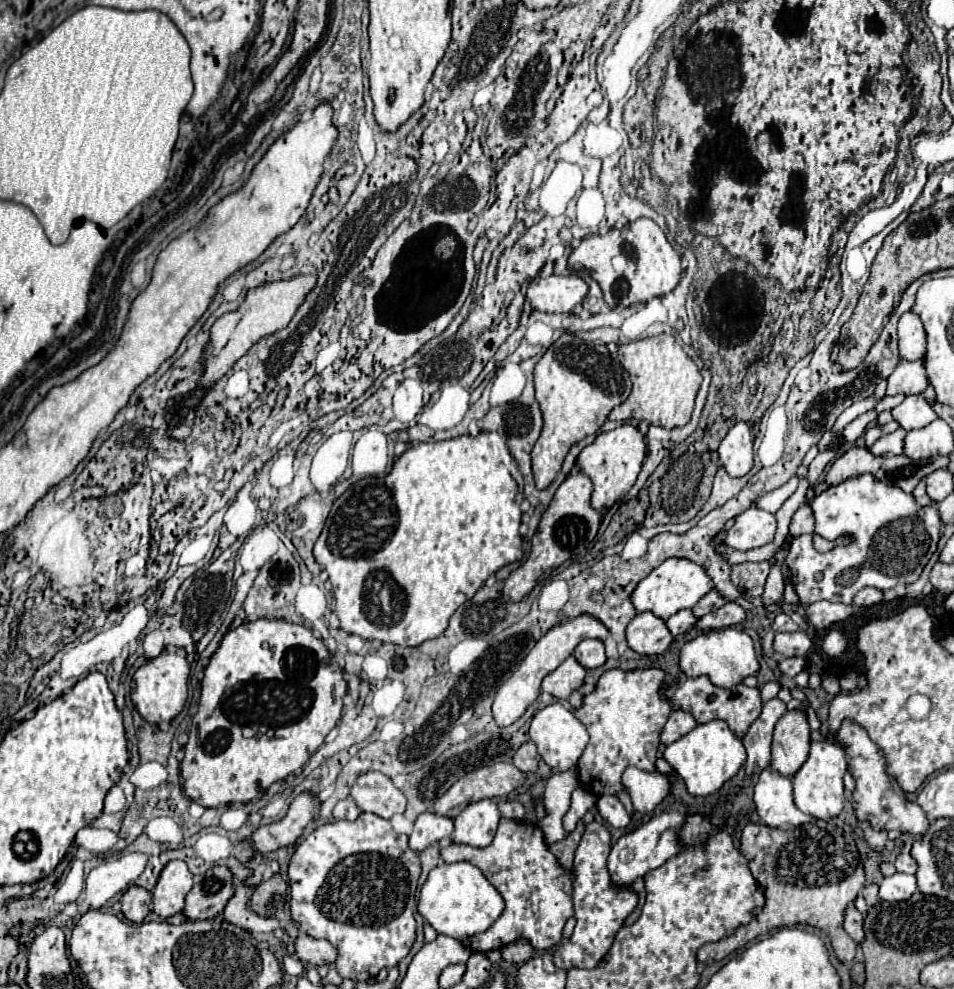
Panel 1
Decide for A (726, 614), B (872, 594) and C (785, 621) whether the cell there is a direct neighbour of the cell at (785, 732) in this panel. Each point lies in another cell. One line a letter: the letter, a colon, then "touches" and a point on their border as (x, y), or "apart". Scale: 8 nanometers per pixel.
A: apart
B: apart
C: apart

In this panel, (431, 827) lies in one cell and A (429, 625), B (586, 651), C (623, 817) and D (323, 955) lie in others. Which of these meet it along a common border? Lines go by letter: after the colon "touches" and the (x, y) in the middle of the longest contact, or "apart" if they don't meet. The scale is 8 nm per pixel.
A: apart
B: apart
C: apart
D: apart

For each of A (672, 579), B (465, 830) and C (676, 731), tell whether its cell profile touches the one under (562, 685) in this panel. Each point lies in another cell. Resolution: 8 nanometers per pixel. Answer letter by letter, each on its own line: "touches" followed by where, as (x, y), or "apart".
A: apart
B: apart
C: apart

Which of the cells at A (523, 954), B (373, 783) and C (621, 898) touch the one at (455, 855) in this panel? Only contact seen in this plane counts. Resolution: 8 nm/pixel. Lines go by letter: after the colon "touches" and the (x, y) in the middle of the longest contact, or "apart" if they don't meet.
A: touches (520, 939)
B: apart
C: touches (572, 893)

